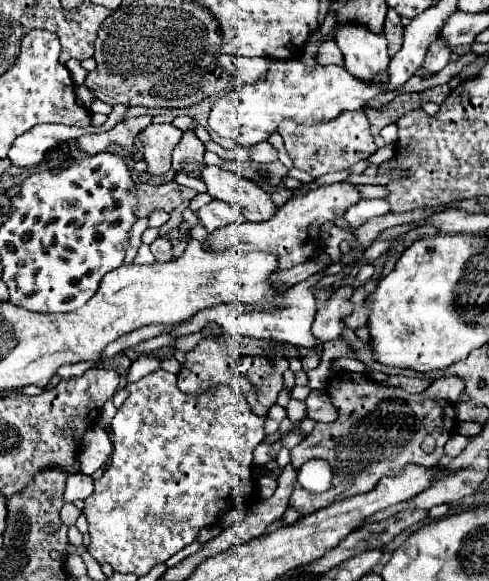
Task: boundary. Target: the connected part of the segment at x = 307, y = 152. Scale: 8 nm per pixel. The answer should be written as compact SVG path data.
M363 110L347 112L331 122L323 122L315 126L299 126L297 122L283 122L283 126L279 126L279 132L285 140L287 154L293 160L295 168L309 172L315 178L329 172L347 170L359 160L369 158L377 150L373 134L369 130L369 120L363 114Z

